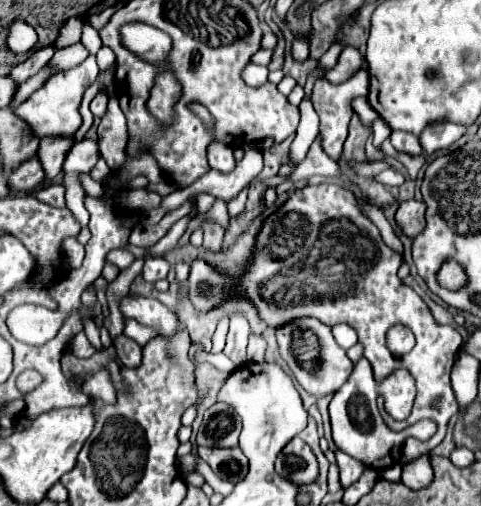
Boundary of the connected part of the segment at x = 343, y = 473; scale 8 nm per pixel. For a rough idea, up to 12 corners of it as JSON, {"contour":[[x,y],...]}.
{"contour":[[335,451],[339,483],[347,489],[361,477],[365,465]]}

